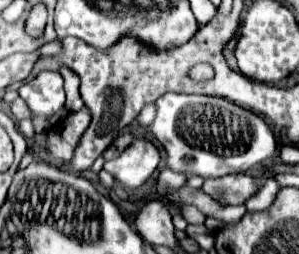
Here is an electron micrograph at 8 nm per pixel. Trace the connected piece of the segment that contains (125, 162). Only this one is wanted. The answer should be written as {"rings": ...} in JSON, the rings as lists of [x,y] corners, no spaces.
{"rings":[[[134,139],[132,145],[126,147],[118,159],[106,161],[104,169],[126,187],[140,187],[152,177],[158,163],[158,147],[148,139]]]}

